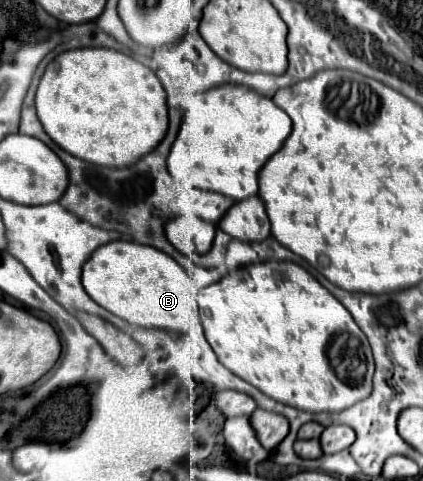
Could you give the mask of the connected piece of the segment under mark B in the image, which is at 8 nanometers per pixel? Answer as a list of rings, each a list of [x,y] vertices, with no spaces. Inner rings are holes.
[[[110,241],[96,249],[84,263],[82,285],[86,293],[110,313],[128,323],[152,329],[168,329],[170,333],[188,335],[200,329],[198,301],[192,279],[170,255],[134,241]]]

